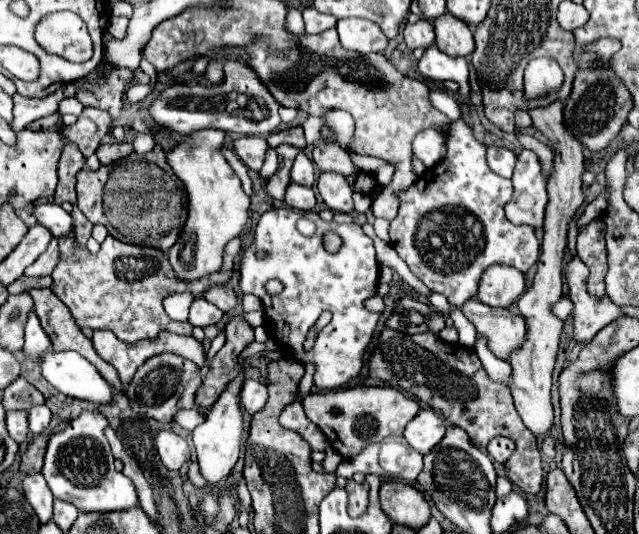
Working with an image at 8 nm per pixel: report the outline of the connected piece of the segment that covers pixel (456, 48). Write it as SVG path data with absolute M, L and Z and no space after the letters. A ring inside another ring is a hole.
M445 13L433 23L433 27L437 35L437 47L449 57L467 57L473 53L475 41L467 23L459 21L451 13Z

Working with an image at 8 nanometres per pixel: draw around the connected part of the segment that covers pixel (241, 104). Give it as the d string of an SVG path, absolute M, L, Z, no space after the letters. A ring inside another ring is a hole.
M227 57L223 83L215 87L177 83L159 93L159 97L153 99L149 105L153 123L177 135L191 135L193 131L207 127L233 131L241 135L269 135L275 133L281 125L277 109L279 103L259 81L255 71L249 65L241 63L237 57Z

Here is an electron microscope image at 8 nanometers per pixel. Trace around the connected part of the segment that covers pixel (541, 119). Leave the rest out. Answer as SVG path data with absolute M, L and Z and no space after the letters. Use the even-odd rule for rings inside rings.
M553 101L547 107L537 107L529 111L533 125L553 143L555 159L553 159L553 173L549 177L549 205L545 215L545 237L541 243L541 257L537 265L537 273L533 279L531 289L523 293L523 297L517 301L517 307L525 319L527 325L527 337L519 349L515 349L509 357L511 363L511 395L517 407L517 413L521 415L523 423L535 433L535 435L547 435L553 425L553 405L551 405L551 371L555 365L557 345L563 321L557 319L551 313L551 305L561 299L561 287L563 287L563 255L567 245L567 231L569 221L577 213L577 209L583 205L585 197L581 191L581 175L583 175L583 145L579 145L579 139L571 137L567 133L567 127L563 125L563 103Z

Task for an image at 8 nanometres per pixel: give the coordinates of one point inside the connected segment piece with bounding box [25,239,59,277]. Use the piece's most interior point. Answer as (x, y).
(46, 263)

